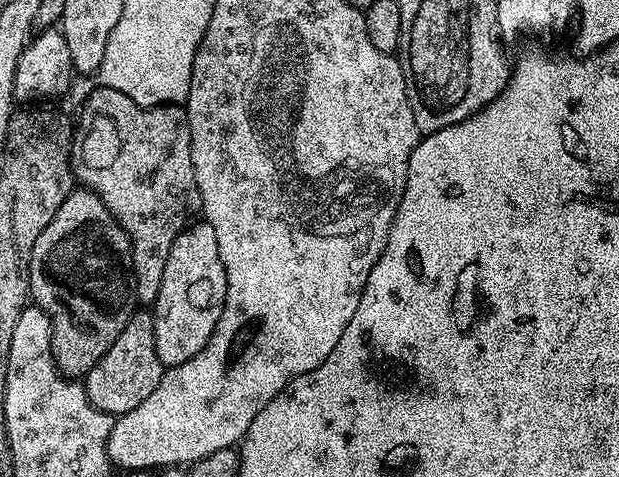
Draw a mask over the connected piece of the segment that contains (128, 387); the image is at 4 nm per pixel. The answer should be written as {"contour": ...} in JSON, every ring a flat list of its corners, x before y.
{"contour":[[134,311,123,331,119,331,119,339,107,347,103,359,99,359,99,363,95,363,95,367,85,374,85,394,89,402,104,413,120,415,135,411,135,407,139,407,139,403,143,403,143,399,147,399,147,395,159,387,162,372,163,366,155,351,153,314,149,311]]}

